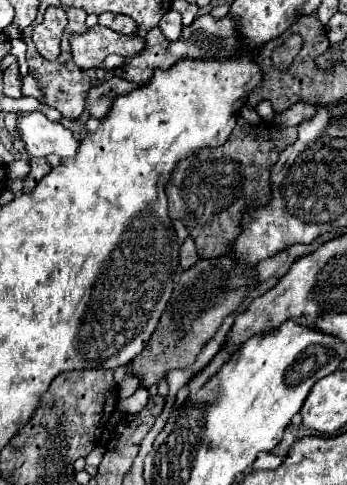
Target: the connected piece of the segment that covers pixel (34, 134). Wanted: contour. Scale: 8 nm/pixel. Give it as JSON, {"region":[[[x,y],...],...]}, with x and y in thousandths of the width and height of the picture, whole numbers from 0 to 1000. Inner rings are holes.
{"region":[[[46,229],[46,262],[58,270],[58,287],[75,295],[75,311],[92,324],[127,324],[144,315],[167,324],[219,320],[225,291],[207,270],[144,249],[115,229]]]}

